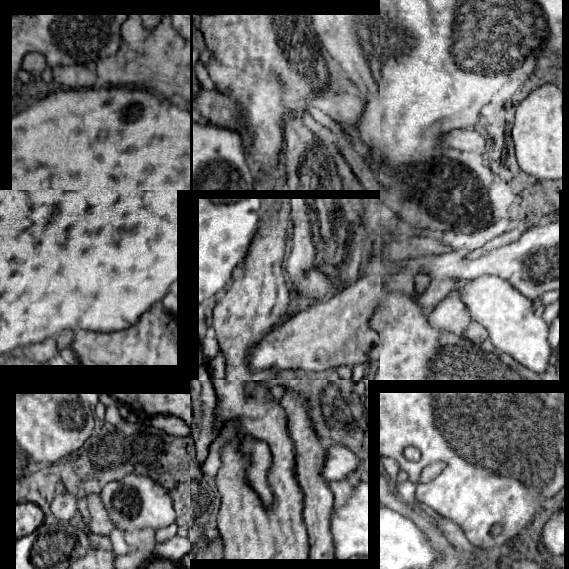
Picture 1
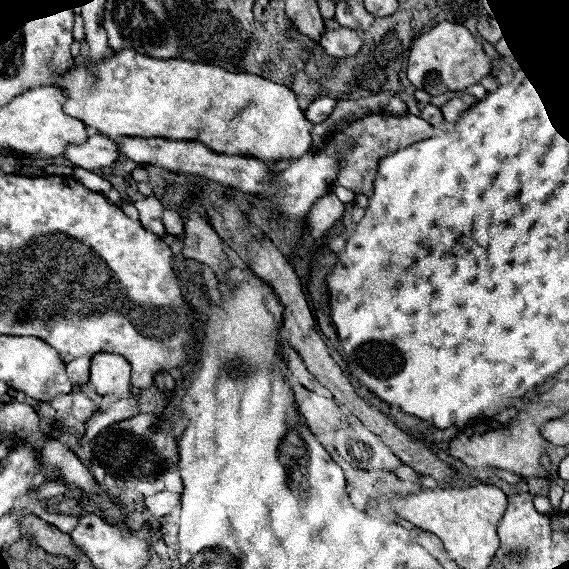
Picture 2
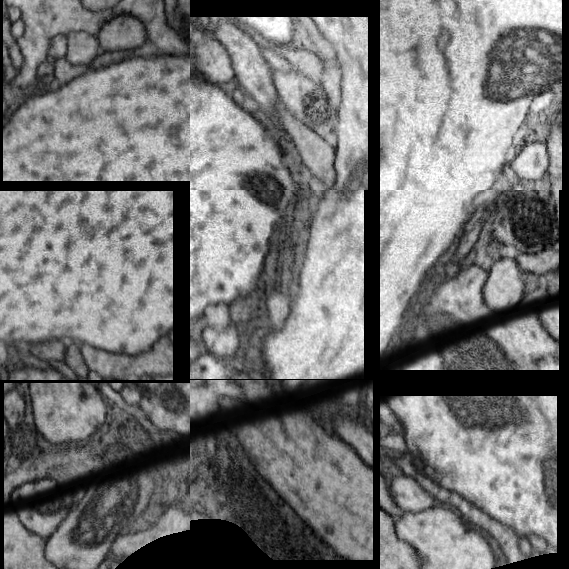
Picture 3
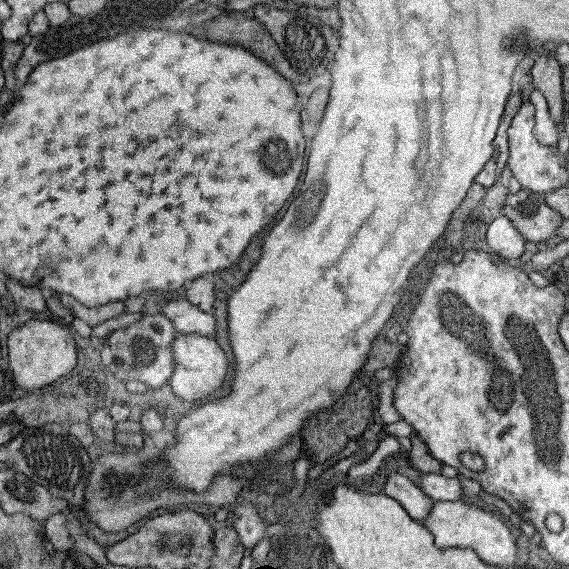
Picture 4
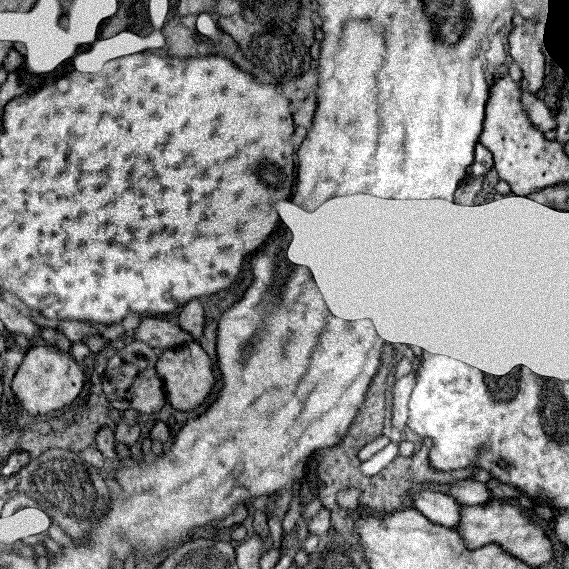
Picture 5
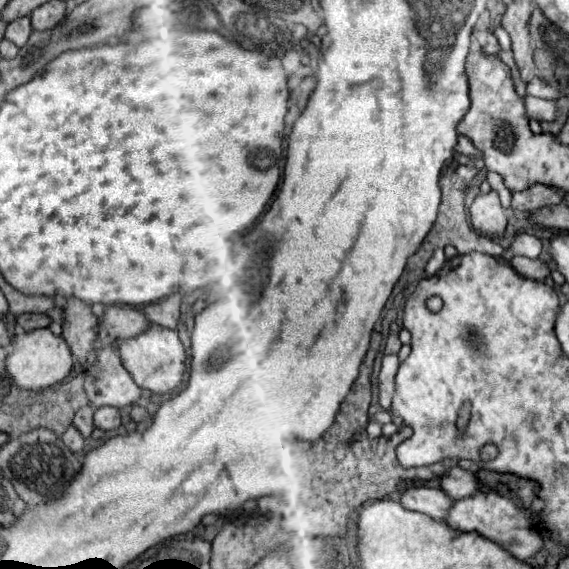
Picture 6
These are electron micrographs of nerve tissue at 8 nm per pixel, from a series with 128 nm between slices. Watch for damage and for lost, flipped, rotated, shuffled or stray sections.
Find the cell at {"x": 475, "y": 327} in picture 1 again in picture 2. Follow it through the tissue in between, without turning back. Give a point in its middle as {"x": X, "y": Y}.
{"x": 77, "y": 373}

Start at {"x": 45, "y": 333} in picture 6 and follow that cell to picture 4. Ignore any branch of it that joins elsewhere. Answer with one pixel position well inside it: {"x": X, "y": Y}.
{"x": 42, "y": 351}

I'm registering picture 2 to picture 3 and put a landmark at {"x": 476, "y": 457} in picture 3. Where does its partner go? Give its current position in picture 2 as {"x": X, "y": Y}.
{"x": 32, "y": 216}

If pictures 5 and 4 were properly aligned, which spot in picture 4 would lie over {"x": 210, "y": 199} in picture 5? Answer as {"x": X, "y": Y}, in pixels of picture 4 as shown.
{"x": 223, "y": 180}

